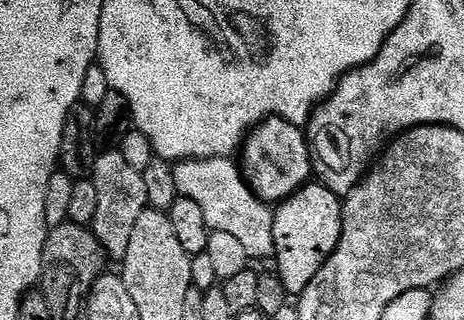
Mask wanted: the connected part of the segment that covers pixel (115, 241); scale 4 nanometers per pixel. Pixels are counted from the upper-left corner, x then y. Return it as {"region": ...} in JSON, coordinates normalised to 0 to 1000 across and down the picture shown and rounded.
{"region":[[[241,466],[226,484],[205,488],[194,522],[194,556],[203,591],[211,591],[211,653],[220,653],[203,666],[194,719],[207,734],[207,750],[222,766],[226,800],[235,813],[265,816],[272,778],[280,778],[280,728],[289,728],[297,678],[306,678],[306,666],[323,647],[308,541],[289,528],[289,516],[278,516],[256,469]]]}

